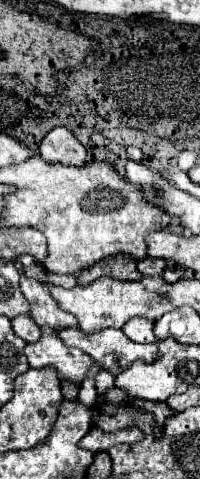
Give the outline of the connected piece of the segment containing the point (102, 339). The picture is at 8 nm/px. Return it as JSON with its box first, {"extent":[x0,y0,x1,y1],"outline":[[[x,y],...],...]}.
{"extent":[58,329,158,377],"outline":[[[78,329],[78,331],[58,331],[58,335],[68,347],[78,347],[114,377],[120,375],[122,369],[128,369],[136,361],[154,363],[158,359],[156,341],[134,343],[126,339],[126,335],[120,329],[106,329],[92,335]]]}

